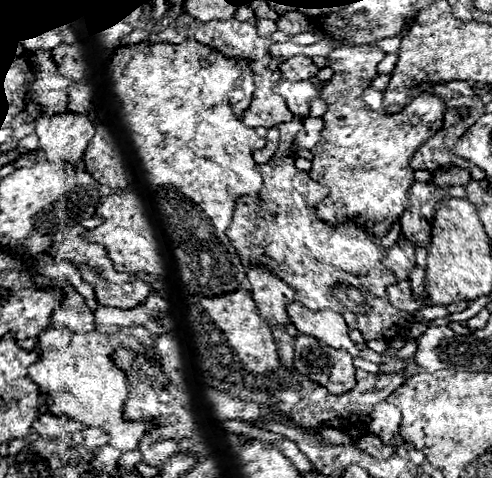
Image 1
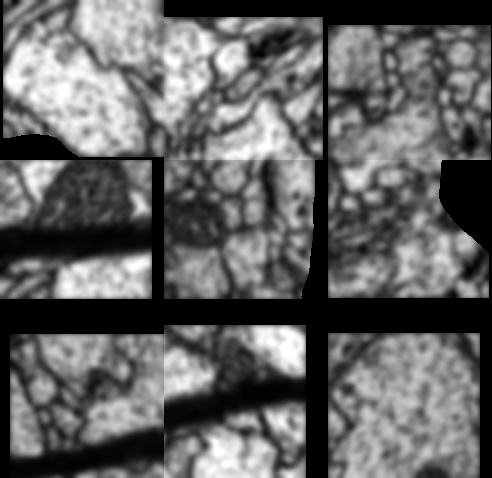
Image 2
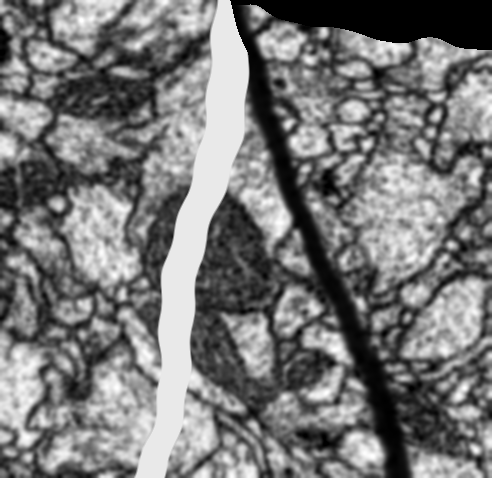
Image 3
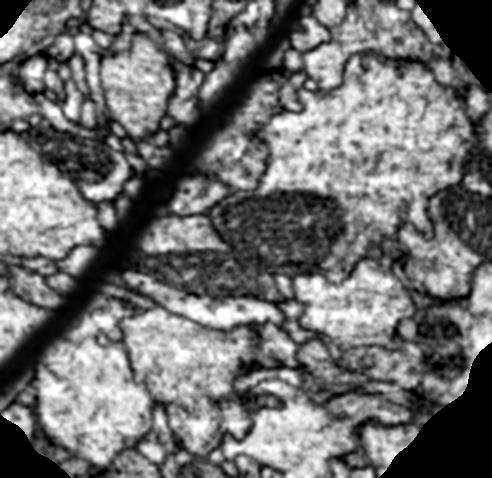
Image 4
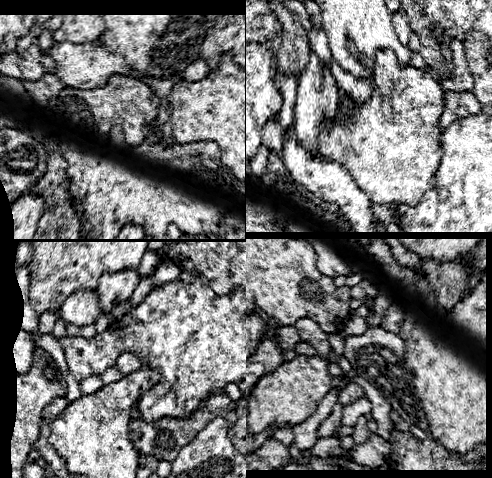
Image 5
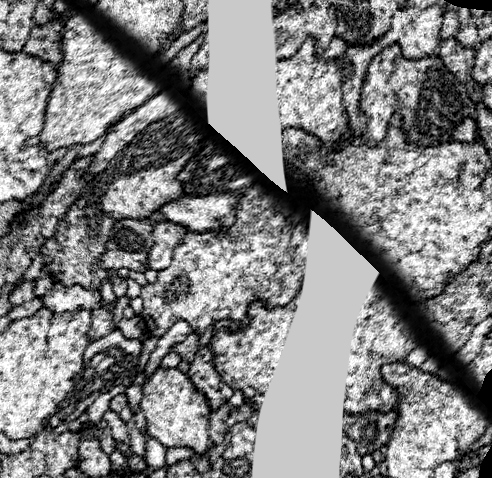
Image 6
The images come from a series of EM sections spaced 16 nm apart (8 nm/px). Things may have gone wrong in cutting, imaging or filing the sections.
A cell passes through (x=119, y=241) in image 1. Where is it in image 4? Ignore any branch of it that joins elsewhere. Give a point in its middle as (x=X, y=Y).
(x=366, y=310)

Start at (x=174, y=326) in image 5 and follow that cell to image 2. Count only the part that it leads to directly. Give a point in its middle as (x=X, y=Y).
(x=396, y=159)

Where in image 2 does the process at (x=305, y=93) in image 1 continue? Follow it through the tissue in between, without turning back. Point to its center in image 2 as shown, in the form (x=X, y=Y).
(x=463, y=81)

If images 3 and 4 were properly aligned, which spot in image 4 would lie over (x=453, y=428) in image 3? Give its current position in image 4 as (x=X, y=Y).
(x=50, y=132)

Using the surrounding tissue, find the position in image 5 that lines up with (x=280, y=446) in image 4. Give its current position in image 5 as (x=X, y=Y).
(x=369, y=7)

